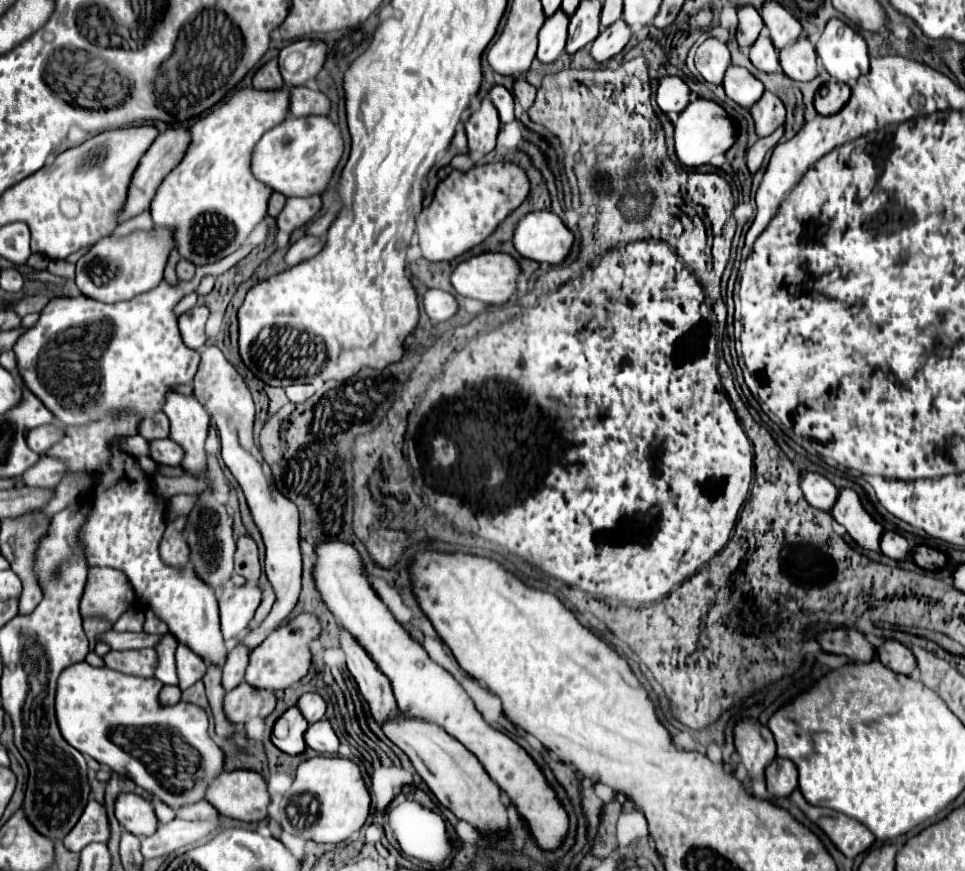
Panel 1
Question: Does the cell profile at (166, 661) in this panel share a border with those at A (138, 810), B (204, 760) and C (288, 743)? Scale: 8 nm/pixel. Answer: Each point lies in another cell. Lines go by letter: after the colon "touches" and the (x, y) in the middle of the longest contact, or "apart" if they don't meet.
A: apart
B: touches (159, 679)
C: apart

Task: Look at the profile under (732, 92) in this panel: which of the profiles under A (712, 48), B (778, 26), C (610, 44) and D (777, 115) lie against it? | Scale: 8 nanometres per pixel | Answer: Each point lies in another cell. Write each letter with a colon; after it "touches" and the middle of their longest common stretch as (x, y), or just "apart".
A: touches (724, 74)
B: apart
C: apart
D: touches (757, 100)

